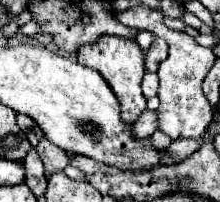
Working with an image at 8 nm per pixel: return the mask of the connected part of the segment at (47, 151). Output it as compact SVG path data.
M45 137L39 141L39 145L35 149L37 149L37 153L45 165L45 175L51 175L53 171L65 169L67 165L71 165L71 159L77 157L77 155L61 151L57 145L49 143L49 139L45 139Z

